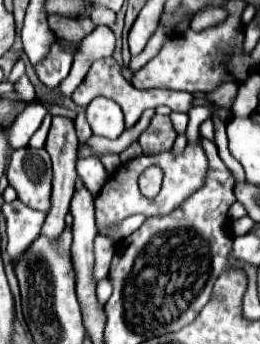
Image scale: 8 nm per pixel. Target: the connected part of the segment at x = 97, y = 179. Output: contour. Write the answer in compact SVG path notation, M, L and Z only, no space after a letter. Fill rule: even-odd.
M96 157L79 159L78 175L80 175L80 179L88 185L88 191L90 191L90 193L98 193L98 189L100 189L109 178L105 167Z

